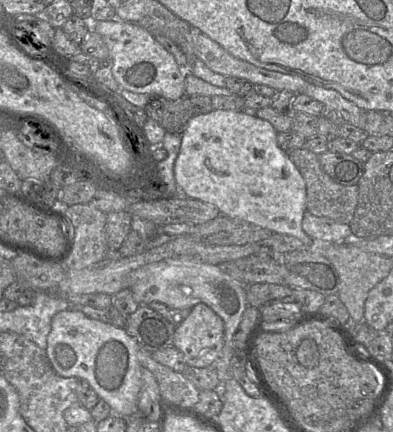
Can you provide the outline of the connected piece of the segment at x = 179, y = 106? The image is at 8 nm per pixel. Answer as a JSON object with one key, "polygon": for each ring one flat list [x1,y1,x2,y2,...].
{"polygon":[[187,95,177,100,151,97,144,110,148,118,156,121,166,132,180,135,195,115]]}

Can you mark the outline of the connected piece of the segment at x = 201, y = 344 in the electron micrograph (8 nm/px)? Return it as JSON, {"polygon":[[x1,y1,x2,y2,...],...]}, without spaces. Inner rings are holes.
{"polygon":[[204,303,194,305,189,315,175,326,173,346,181,351,189,366,212,366,220,356,223,344,224,323]]}

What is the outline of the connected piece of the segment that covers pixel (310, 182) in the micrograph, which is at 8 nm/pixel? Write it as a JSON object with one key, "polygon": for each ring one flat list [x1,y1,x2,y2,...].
{"polygon":[[304,147,291,150,288,154,306,182,306,211,338,223,350,224,358,204,358,185,346,186,336,183,321,168,318,155]]}

